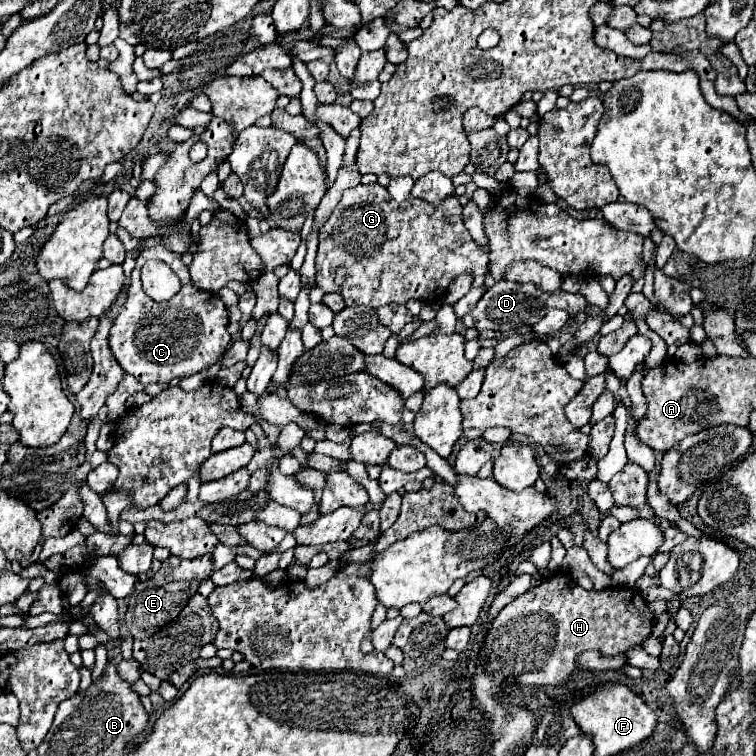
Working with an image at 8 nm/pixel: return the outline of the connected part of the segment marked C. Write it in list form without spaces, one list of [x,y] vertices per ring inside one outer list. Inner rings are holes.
[[[155,247],[139,253],[137,257],[137,265],[131,271],[127,301],[109,331],[109,349],[125,373],[131,373],[141,385],[169,383],[173,377],[189,377],[199,373],[219,359],[231,341],[227,323],[227,309],[219,295],[193,289],[189,283],[189,269],[181,263],[181,255],[165,247]],[[147,259],[161,259],[181,279],[181,291],[169,301],[157,303],[145,295],[139,271]]]

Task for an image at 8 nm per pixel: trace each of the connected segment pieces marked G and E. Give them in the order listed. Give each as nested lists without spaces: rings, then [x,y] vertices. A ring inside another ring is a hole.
[[[359,183],[357,187],[345,189],[335,211],[319,231],[315,285],[321,287],[325,293],[329,291],[341,293],[347,307],[369,305],[371,309],[377,309],[381,305],[391,305],[391,303],[405,305],[411,299],[431,301],[431,303],[441,301],[455,277],[465,273],[471,277],[487,275],[489,251],[481,247],[477,241],[473,241],[473,237],[465,229],[461,209],[463,207],[455,195],[445,197],[441,205],[433,205],[429,201],[415,197],[407,197],[403,203],[393,203],[393,199],[389,199],[387,189],[381,187],[379,183],[371,185]],[[339,269],[347,271],[343,285],[335,283],[335,273]]]
[[[171,555],[171,559],[161,563],[161,569],[147,581],[141,581],[135,585],[129,607],[125,613],[125,623],[133,639],[147,639],[155,633],[157,627],[167,625],[181,613],[185,603],[191,599],[191,595],[197,593],[197,585],[211,575],[211,555],[205,555],[205,559],[193,559],[193,561],[183,561]]]

